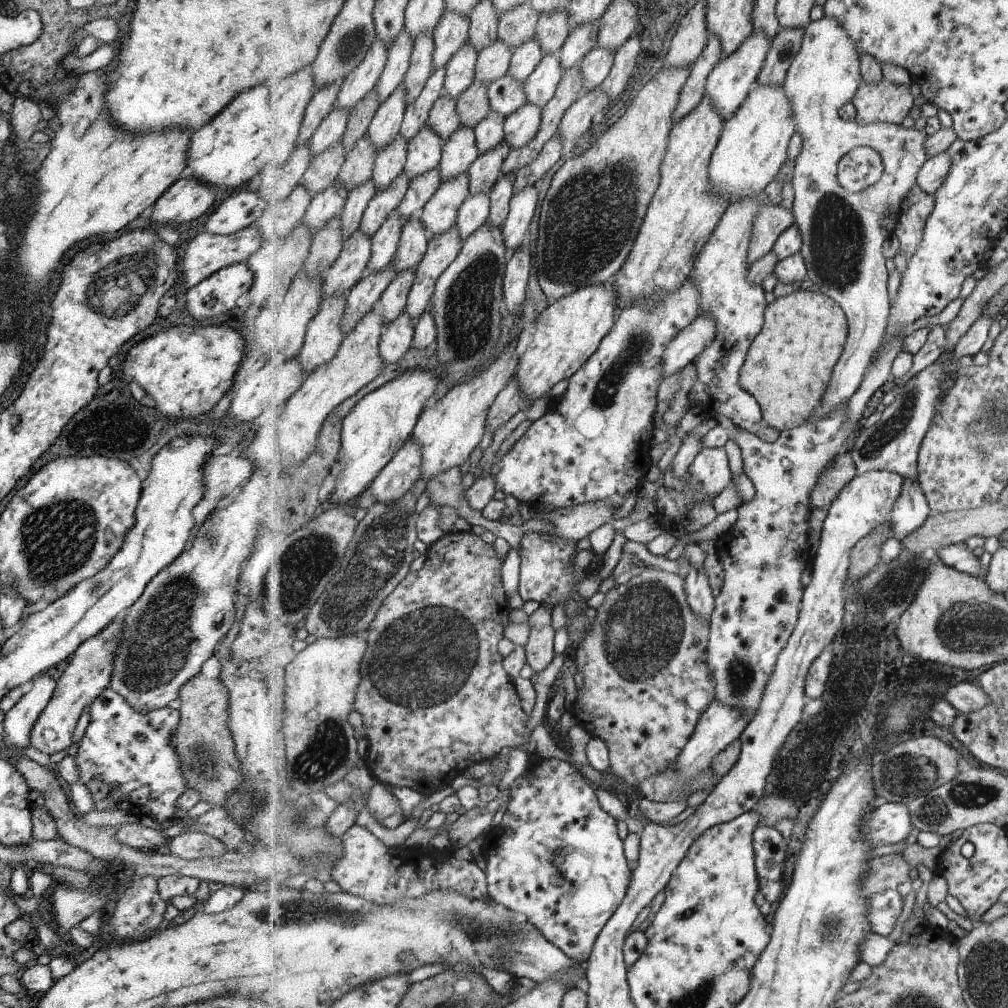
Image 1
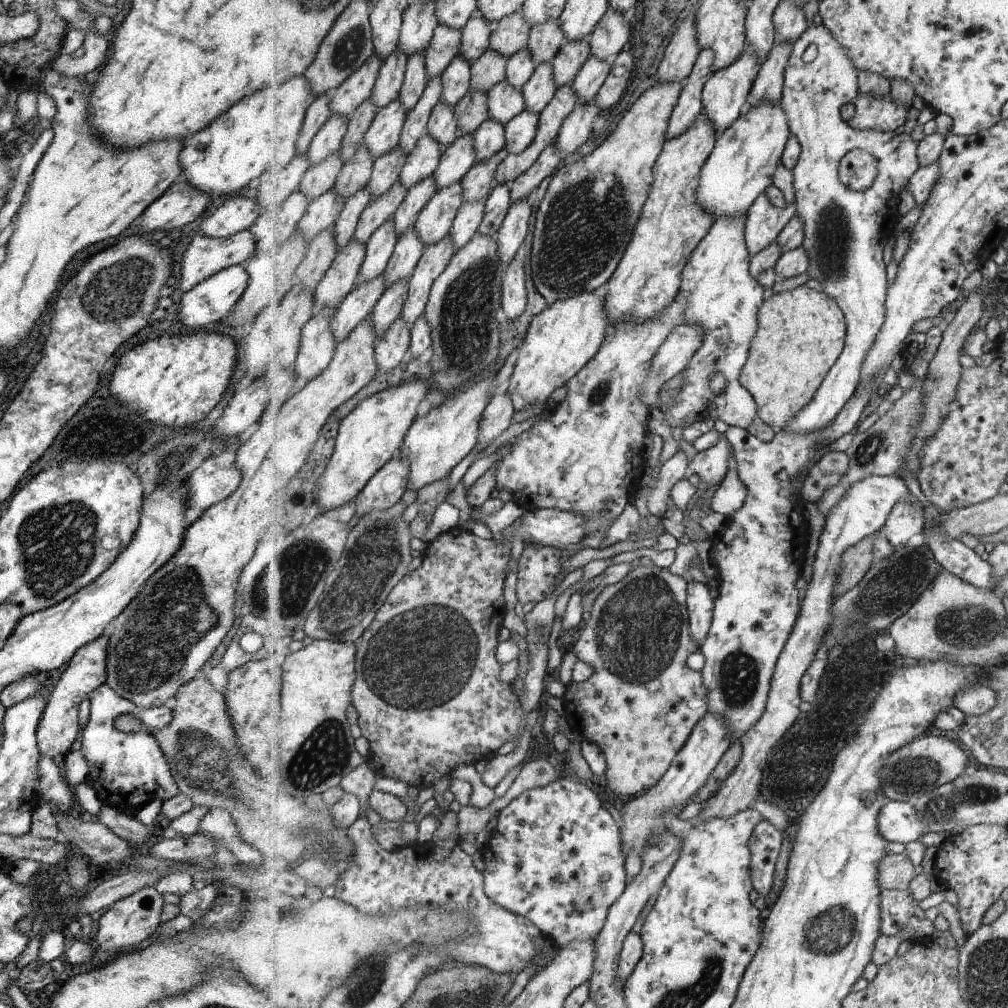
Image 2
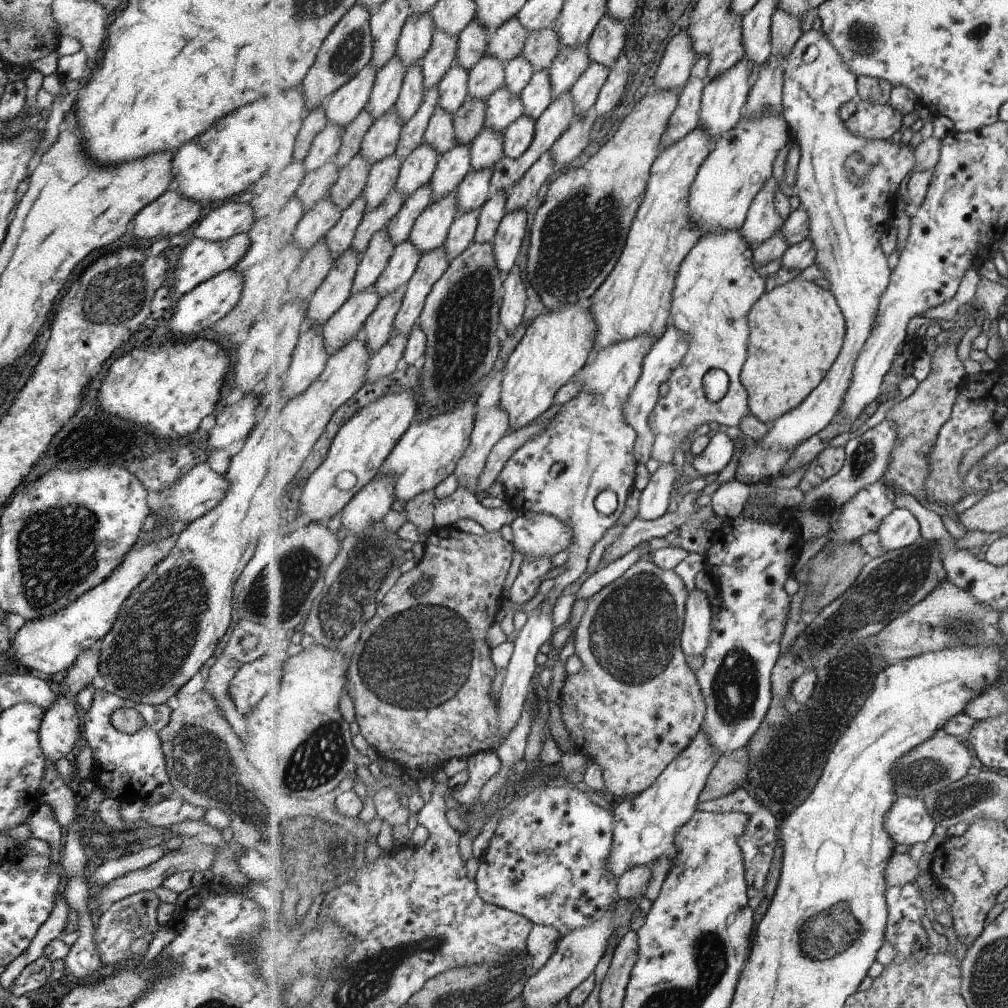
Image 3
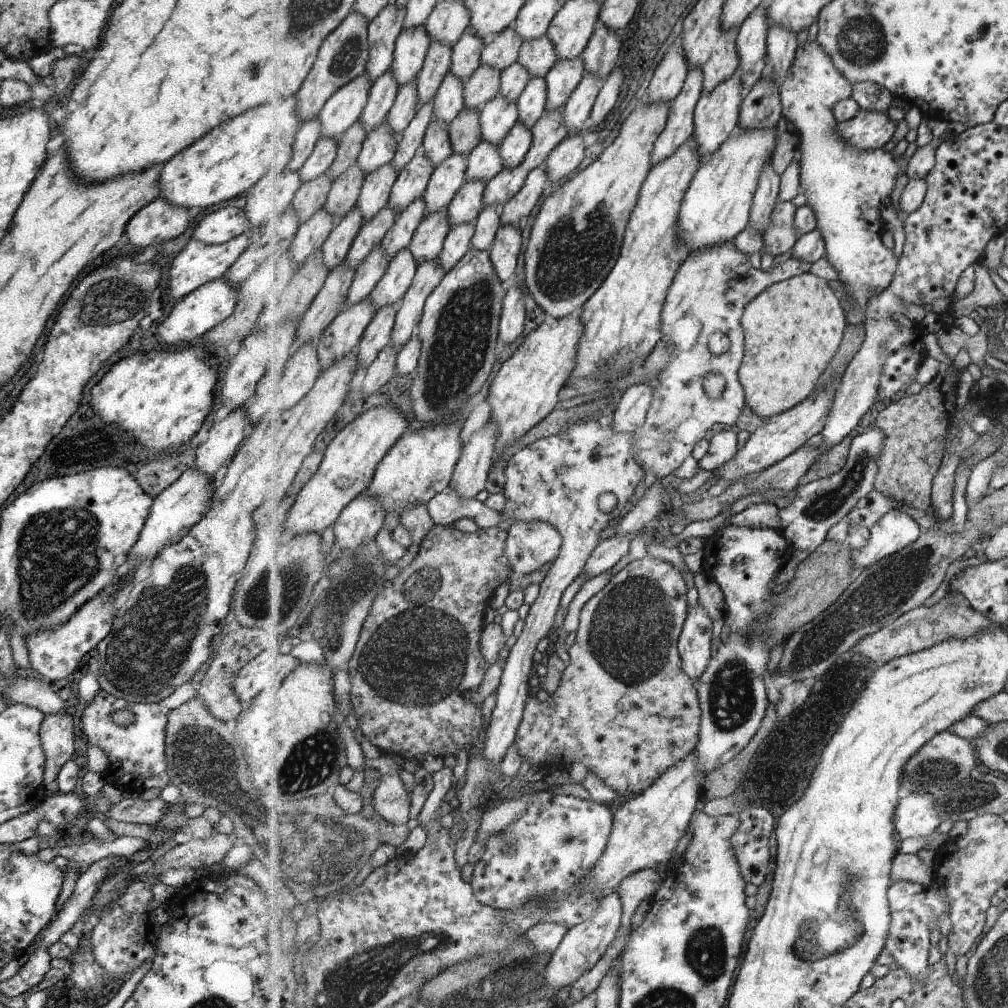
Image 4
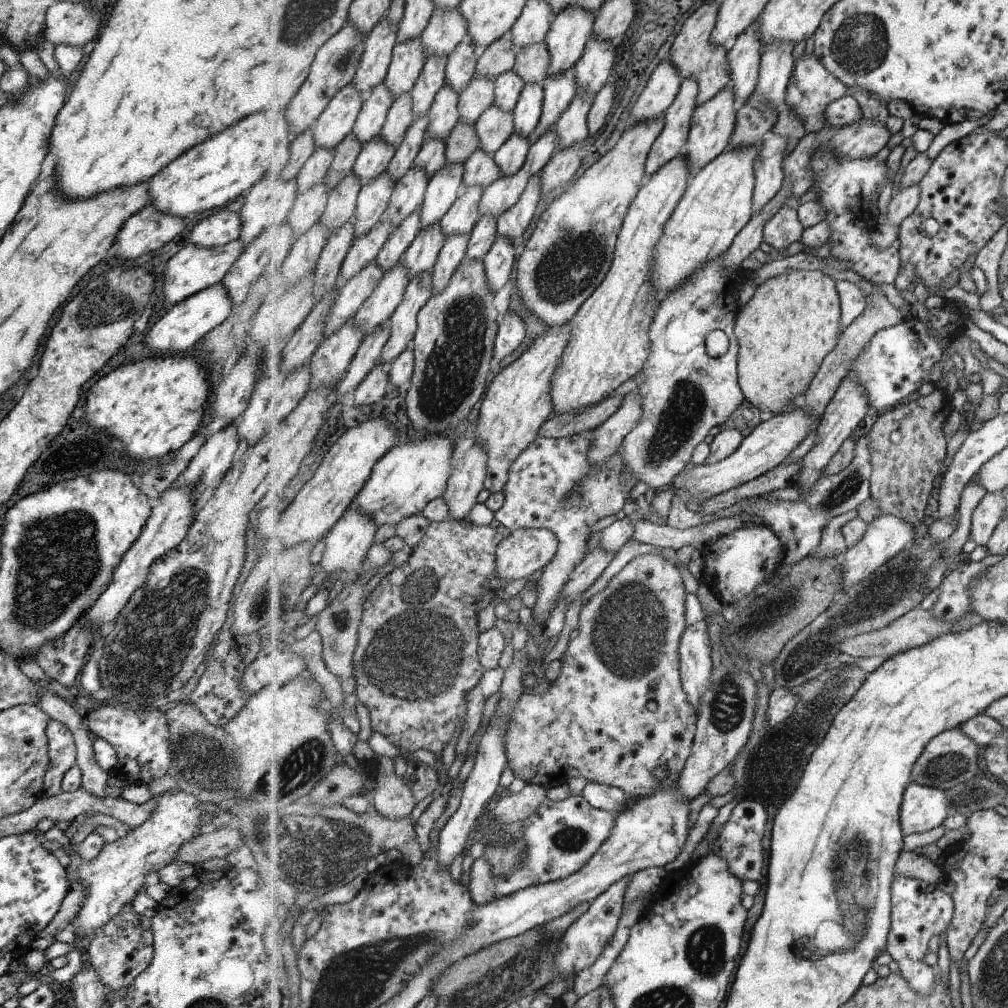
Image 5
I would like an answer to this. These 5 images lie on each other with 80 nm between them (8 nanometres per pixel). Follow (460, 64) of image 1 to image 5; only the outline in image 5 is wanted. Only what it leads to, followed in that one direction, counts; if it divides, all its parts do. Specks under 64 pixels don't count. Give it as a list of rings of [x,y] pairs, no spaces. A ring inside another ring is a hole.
[[[443,85],[428,112],[430,123],[427,136],[447,140],[450,132],[460,121],[459,103],[460,94],[451,85]]]

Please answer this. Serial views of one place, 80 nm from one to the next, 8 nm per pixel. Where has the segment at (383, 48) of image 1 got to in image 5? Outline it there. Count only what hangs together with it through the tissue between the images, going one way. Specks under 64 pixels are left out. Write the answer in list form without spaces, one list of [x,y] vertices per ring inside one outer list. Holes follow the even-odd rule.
[[[353,83],[343,87],[313,126],[318,148],[333,150],[348,134],[353,133],[365,101]]]

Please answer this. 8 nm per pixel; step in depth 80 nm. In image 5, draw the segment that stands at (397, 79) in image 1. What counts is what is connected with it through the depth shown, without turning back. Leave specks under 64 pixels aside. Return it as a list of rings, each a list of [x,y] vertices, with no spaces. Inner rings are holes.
[[[384,80],[376,86],[371,96],[364,102],[354,126],[354,133],[362,140],[362,144],[382,134],[393,103],[393,93]]]

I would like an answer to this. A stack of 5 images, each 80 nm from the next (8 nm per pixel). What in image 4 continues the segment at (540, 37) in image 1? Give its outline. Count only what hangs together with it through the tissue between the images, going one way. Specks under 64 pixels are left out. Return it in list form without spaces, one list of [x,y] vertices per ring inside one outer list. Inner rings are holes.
[[[547,34],[538,39],[525,39],[518,61],[533,78],[546,77],[558,59],[555,45]]]

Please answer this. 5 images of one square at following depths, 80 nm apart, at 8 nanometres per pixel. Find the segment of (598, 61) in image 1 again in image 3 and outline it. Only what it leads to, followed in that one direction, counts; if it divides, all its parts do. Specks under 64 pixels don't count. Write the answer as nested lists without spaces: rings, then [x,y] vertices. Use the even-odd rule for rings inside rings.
[[[597,61],[589,63],[589,66],[572,86],[571,91],[576,102],[576,114],[583,114],[594,108],[609,73],[610,68],[608,66]]]

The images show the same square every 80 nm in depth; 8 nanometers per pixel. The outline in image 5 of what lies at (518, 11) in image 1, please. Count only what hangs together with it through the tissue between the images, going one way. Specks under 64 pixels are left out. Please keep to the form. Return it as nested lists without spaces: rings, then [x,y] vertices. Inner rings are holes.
[[[511,32],[480,51],[475,75],[483,75],[497,80],[499,75],[514,68],[518,51]]]

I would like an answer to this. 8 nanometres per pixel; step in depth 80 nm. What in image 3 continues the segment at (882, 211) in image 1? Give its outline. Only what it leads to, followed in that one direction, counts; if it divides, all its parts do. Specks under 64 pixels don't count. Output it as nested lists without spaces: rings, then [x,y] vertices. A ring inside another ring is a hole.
[[[810,29],[797,41],[791,54],[787,56],[781,112],[789,123],[791,137],[796,139],[802,150],[796,182],[796,196],[799,206],[807,211],[810,218],[810,239],[817,251],[816,264],[824,273],[823,278],[830,283],[829,290],[836,296],[841,310],[844,312],[847,332],[839,358],[819,386],[801,406],[770,424],[767,434],[762,439],[756,440],[764,447],[775,447],[780,451],[799,448],[805,441],[827,428],[842,409],[852,383],[856,362],[876,327],[880,302],[892,279],[889,260],[881,248],[883,226],[893,220],[893,210],[899,188],[901,188],[903,180],[911,172],[913,173],[916,167],[916,149],[909,146],[908,143],[893,142],[891,139],[866,139],[864,136],[857,136],[846,127],[846,122],[840,117],[840,108],[853,100],[857,100],[857,75],[847,63],[844,63],[842,54],[826,37],[822,29]],[[811,44],[817,46],[819,54],[814,61],[807,63],[803,60],[803,56]],[[859,151],[863,154],[865,162],[871,163],[873,170],[862,185],[854,185],[847,174],[846,162],[849,156]]]

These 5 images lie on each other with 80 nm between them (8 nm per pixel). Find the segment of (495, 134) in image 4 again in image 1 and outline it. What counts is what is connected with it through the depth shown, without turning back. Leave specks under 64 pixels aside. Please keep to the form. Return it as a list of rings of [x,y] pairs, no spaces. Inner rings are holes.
[[[509,73],[491,84],[489,94],[492,110],[504,114],[506,118],[529,102],[526,82],[517,80]]]

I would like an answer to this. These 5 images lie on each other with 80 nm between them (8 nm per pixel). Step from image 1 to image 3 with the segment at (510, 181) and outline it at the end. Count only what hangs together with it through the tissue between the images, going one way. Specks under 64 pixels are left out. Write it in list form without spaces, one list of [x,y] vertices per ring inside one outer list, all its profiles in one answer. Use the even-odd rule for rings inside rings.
[[[499,191],[490,198],[480,212],[480,223],[476,232],[476,241],[480,243],[493,243],[502,223],[506,217],[509,192]]]

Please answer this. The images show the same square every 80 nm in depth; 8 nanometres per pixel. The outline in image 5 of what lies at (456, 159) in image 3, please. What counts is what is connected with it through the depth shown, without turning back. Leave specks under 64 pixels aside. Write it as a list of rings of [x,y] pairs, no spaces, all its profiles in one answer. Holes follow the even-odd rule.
[[[449,163],[432,176],[422,202],[421,229],[434,226],[459,198],[464,190],[464,170],[464,164]]]

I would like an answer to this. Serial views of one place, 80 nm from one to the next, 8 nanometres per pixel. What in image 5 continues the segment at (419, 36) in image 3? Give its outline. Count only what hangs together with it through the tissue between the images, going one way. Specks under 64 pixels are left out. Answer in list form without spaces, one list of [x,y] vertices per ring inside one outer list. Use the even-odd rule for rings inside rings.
[[[415,37],[396,44],[391,66],[385,78],[394,100],[406,92],[411,92],[424,69],[426,59],[422,37]]]

